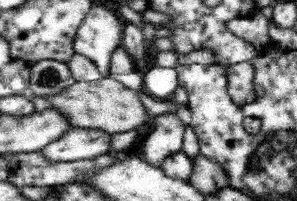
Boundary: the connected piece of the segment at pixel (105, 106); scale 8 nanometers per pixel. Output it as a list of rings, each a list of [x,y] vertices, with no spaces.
[[[108,76],[95,81],[75,82],[69,88],[54,96],[45,97],[49,105],[61,109],[67,118],[71,118],[73,127],[103,130],[109,133],[123,133],[131,129],[139,129],[145,124],[151,124],[153,117],[145,111],[143,103],[139,100],[135,90]]]

